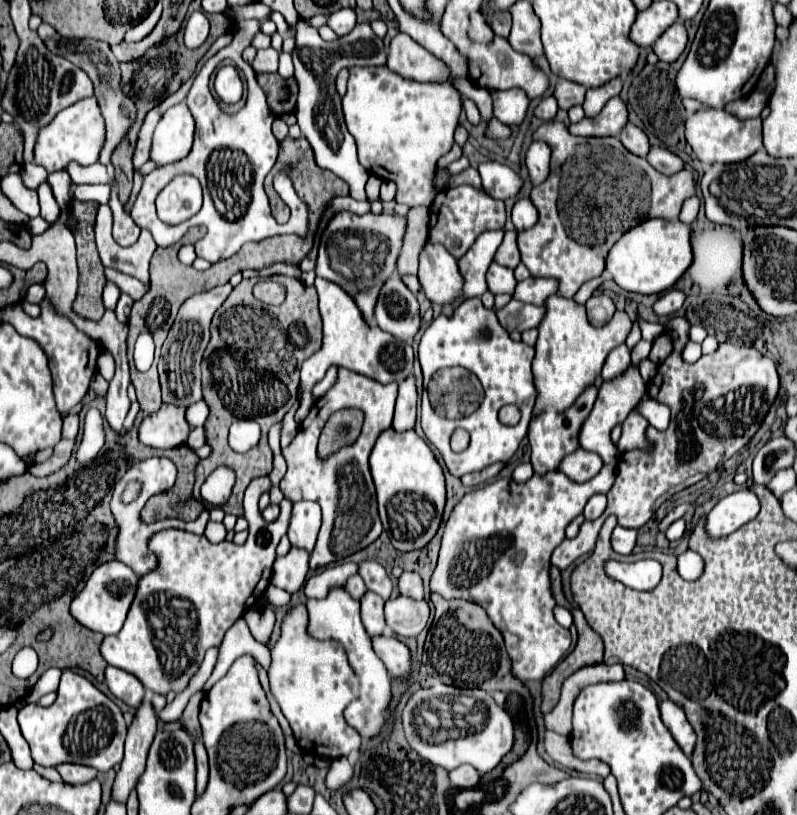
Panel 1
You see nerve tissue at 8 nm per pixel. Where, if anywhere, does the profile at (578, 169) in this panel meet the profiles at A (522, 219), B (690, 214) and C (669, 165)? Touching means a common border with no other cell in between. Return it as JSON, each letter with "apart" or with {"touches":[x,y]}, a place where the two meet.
{"A":{"touches":[537,219]},"B":{"touches":[682,204]},"C":{"touches":[662,172]}}

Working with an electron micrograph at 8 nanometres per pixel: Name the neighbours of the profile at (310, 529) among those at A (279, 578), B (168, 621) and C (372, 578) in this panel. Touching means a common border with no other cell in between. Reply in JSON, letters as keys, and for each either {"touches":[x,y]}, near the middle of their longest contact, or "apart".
{"A":{"touches":[300,549]},"B":{"touches":[290,518]},"C":"apart"}

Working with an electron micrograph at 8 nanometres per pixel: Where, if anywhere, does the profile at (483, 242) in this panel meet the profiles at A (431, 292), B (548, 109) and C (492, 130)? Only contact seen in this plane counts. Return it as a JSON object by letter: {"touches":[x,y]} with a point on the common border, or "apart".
{"A":{"touches":[463,277]},"B":"apart","C":"apart"}

